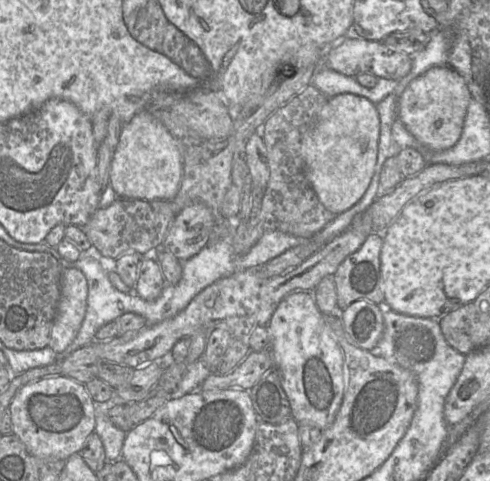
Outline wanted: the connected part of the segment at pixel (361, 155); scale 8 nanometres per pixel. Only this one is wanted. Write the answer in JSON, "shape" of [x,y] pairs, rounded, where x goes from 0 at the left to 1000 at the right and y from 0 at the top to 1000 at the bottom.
{"shape":[[[724,195],[671,204],[645,249],[620,272],[614,322],[624,364],[651,418],[692,447],[722,428],[745,403],[763,362],[776,245],[767,218]]]}

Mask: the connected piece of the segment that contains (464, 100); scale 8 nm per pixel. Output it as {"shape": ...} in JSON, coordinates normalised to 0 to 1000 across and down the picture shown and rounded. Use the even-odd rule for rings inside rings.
{"shape":[[[916,135],[890,137],[831,177],[812,204],[810,247],[873,310],[904,314],[939,289],[961,206],[949,166],[933,148]]]}

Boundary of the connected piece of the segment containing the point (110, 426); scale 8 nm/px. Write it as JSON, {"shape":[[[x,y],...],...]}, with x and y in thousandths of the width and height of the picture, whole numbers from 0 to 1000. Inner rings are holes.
{"shape":[[[196,840],[196,884],[192,898],[204,909],[220,960],[247,954],[257,898],[235,886],[218,863],[224,840]]]}

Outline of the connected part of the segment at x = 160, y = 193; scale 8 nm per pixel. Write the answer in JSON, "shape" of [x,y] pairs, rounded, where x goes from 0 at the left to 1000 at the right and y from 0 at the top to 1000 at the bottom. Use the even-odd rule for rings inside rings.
{"shape":[[[302,225],[249,260],[222,378],[241,412],[351,416],[365,397],[371,362],[371,322],[361,293]]]}

